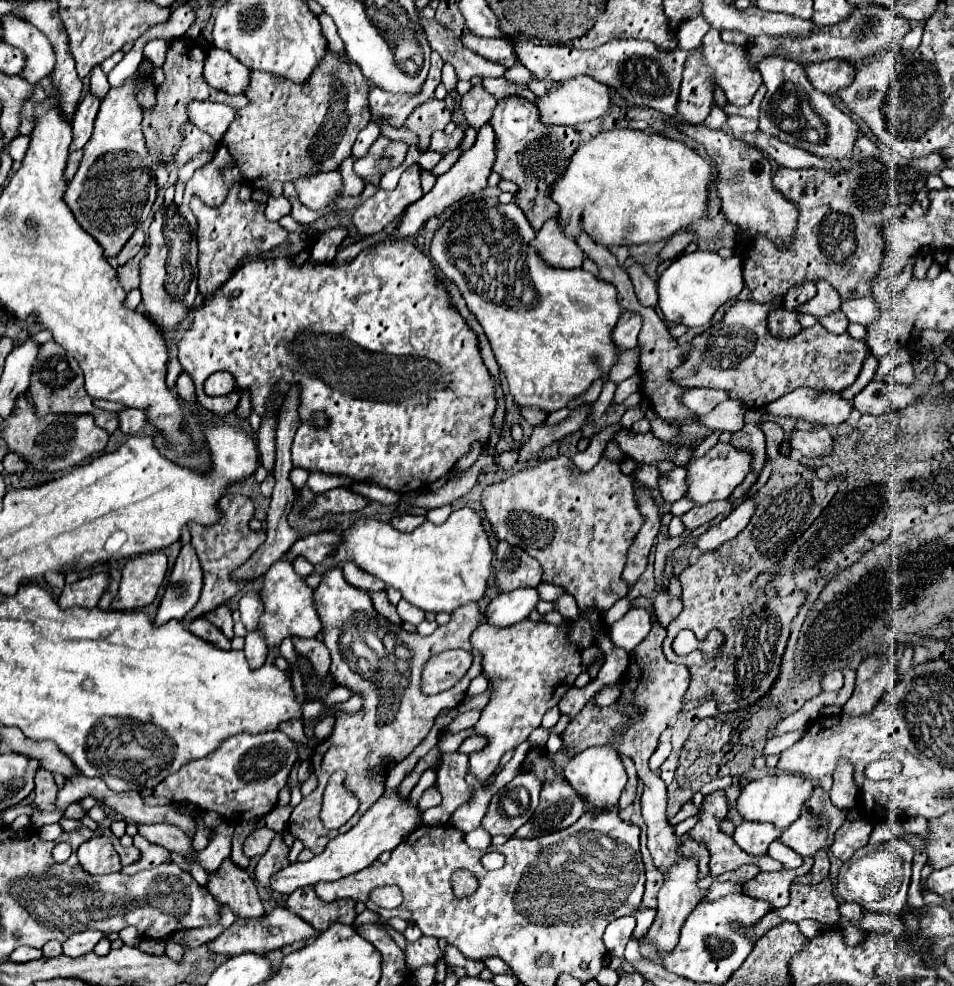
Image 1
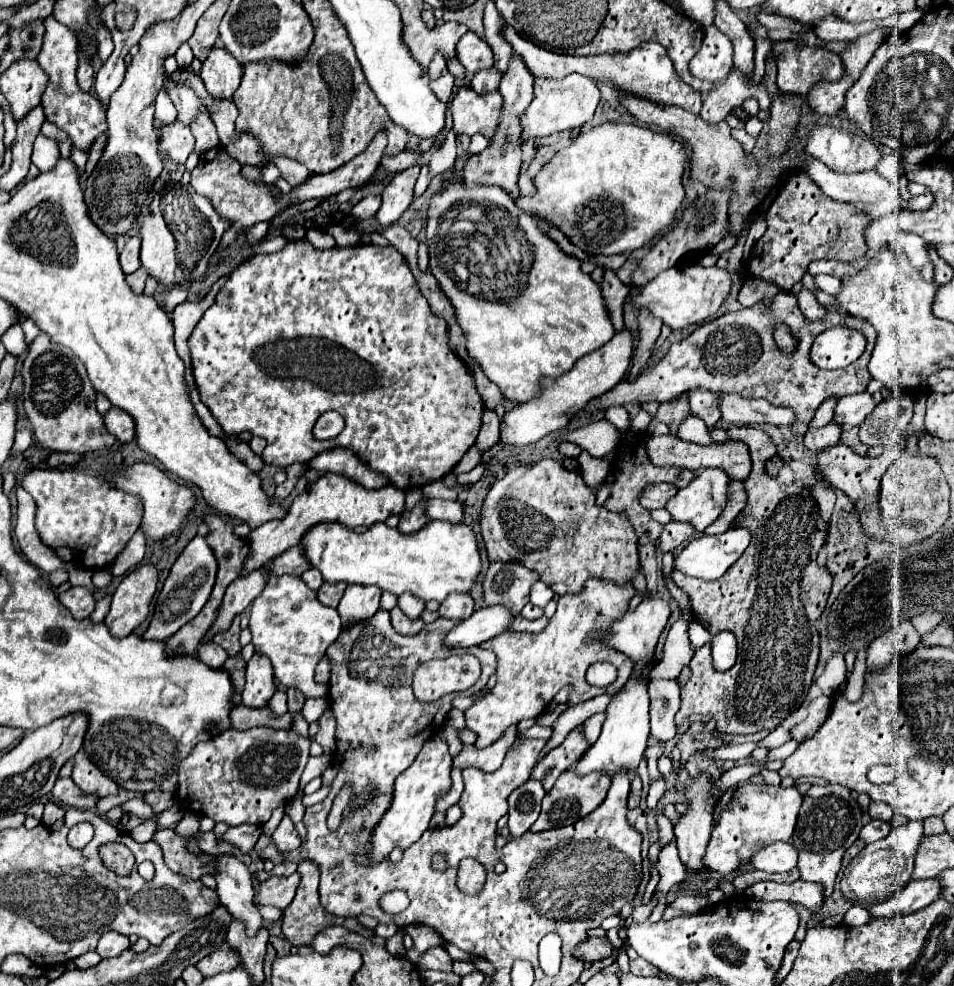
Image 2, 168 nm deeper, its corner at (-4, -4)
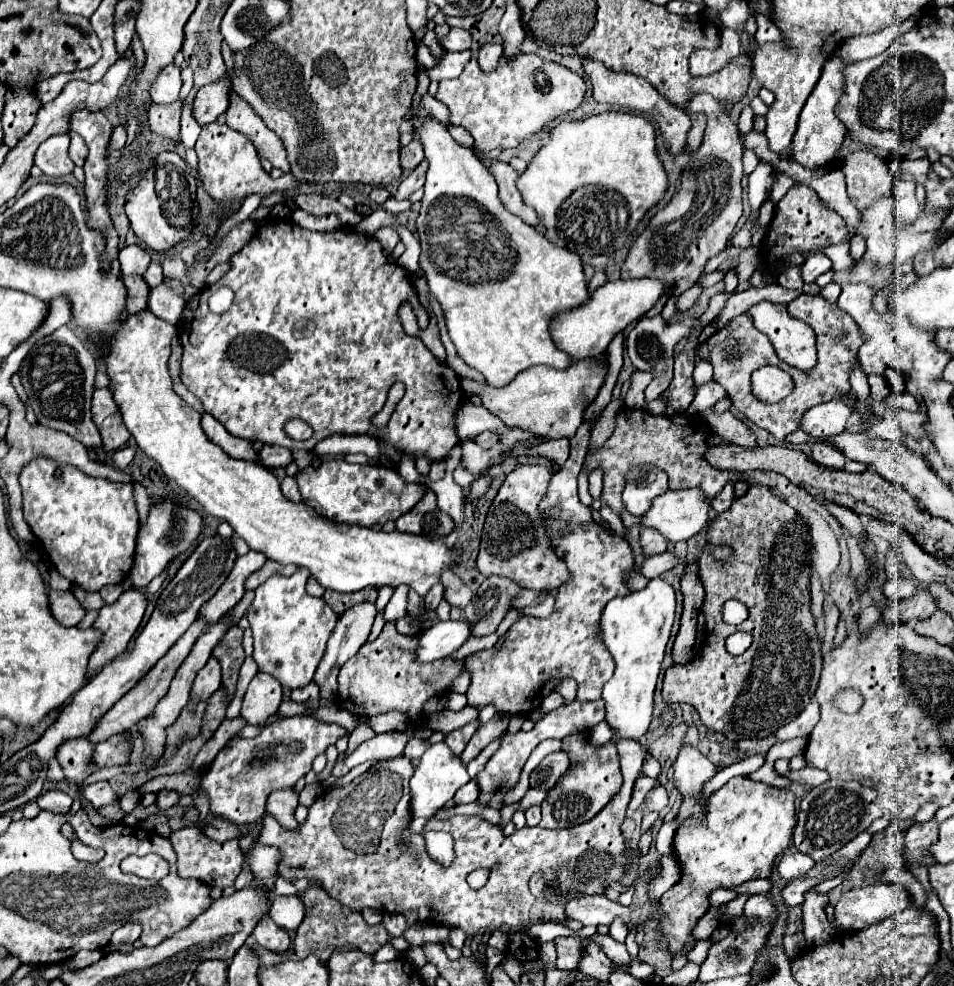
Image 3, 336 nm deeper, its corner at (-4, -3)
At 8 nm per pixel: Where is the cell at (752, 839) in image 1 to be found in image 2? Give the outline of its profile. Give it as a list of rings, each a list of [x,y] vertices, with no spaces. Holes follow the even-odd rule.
[[[772,842],[766,846],[760,846],[752,858],[750,864],[764,872],[788,872],[796,866],[798,854],[792,850],[790,842]]]

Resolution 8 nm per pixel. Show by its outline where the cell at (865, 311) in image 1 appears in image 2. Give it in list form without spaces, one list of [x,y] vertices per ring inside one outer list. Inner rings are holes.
[[[819,274],[815,276],[816,284],[818,288],[822,291],[825,291],[833,296],[836,296],[841,291],[841,279],[830,276],[827,274]]]

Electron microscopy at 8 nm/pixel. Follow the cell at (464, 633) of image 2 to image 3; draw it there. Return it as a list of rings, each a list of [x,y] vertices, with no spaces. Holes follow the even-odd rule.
[[[438,621],[432,627],[420,631],[416,661],[430,663],[436,659],[444,659],[458,647],[462,647],[468,637],[470,629],[466,621]]]

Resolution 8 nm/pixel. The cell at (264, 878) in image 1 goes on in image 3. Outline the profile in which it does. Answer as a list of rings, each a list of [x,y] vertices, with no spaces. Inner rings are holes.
[[[294,787],[278,789],[278,791],[270,793],[268,801],[266,801],[266,811],[272,813],[280,821],[280,825],[284,825],[286,829],[298,827],[298,821],[294,817],[296,807],[298,807],[298,793]]]

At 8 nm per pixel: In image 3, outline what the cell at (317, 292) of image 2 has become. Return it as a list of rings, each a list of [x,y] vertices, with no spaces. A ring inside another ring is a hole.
[[[268,221],[268,223],[262,223],[262,225],[258,225],[254,237],[238,253],[234,253],[230,257],[230,269],[214,285],[204,287],[202,291],[194,293],[186,301],[186,307],[182,311],[182,321],[176,325],[180,343],[182,343],[180,379],[188,387],[188,391],[194,393],[202,401],[206,413],[214,415],[226,427],[228,433],[232,433],[236,437],[242,437],[242,439],[248,439],[248,441],[262,441],[266,445],[280,445],[280,447],[286,447],[290,451],[296,451],[296,449],[312,451],[314,445],[320,439],[326,439],[326,437],[330,437],[334,433],[346,433],[346,435],[362,435],[362,433],[366,433],[366,435],[374,435],[376,439],[384,439],[384,441],[392,443],[394,447],[398,447],[402,453],[406,453],[410,457],[426,455],[432,461],[444,459],[450,453],[450,449],[458,443],[454,419],[456,419],[456,409],[462,405],[462,395],[464,393],[460,389],[458,375],[448,365],[436,361],[436,357],[426,349],[426,345],[422,343],[420,337],[412,337],[412,335],[408,335],[402,329],[398,309],[400,309],[400,305],[404,301],[410,303],[410,307],[412,307],[412,311],[416,315],[418,327],[420,329],[426,329],[428,315],[426,315],[424,307],[420,305],[414,287],[410,285],[408,273],[400,265],[388,263],[382,247],[380,247],[380,243],[372,235],[358,233],[358,231],[348,231],[346,227],[344,229],[336,229],[336,231],[324,231],[324,233],[320,233],[320,231],[308,231],[308,229],[302,229],[300,225],[296,225],[292,221],[280,221],[280,223],[270,223]],[[222,285],[226,285],[226,287],[230,287],[234,291],[234,301],[232,301],[232,307],[226,313],[216,315],[216,313],[212,313],[208,309],[208,297],[210,297],[210,293],[214,289],[218,289]],[[396,381],[402,381],[406,385],[406,393],[404,393],[402,401],[396,405],[396,409],[394,409],[388,425],[374,427],[372,425],[372,417],[384,407],[386,397],[388,397],[388,391],[390,391],[390,385],[394,385]],[[290,417],[304,419],[312,427],[312,431],[314,431],[312,437],[306,439],[306,441],[294,441],[294,439],[290,439],[284,433],[284,423]]]

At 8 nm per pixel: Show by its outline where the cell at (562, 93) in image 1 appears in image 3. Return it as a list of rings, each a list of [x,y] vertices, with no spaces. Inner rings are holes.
[[[518,53],[516,57],[500,57],[500,63],[494,71],[482,71],[478,65],[478,59],[472,57],[460,77],[456,79],[444,79],[440,81],[440,87],[436,91],[436,99],[444,103],[450,109],[450,123],[464,127],[472,137],[480,151],[492,151],[492,149],[508,149],[520,145],[526,137],[538,133],[548,121],[556,119],[558,115],[576,109],[586,95],[586,83],[578,73],[572,73],[570,69],[546,61],[538,57],[536,53]]]

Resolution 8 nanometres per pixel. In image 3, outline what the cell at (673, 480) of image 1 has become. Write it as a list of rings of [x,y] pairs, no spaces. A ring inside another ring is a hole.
[[[636,465],[626,475],[626,487],[622,491],[622,503],[628,513],[642,515],[654,497],[668,491],[668,477],[654,465]]]

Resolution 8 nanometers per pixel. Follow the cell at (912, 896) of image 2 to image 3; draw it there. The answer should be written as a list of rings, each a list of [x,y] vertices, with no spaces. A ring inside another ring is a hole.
[[[874,883],[842,893],[834,905],[834,919],[842,931],[860,931],[904,911],[908,905],[908,893],[900,885]]]

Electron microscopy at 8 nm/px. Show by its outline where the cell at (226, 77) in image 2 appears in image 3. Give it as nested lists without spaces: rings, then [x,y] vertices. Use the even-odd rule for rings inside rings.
[[[230,77],[226,81],[204,85],[198,95],[194,97],[194,119],[200,125],[214,123],[218,115],[224,113],[228,107],[228,89],[230,89]]]

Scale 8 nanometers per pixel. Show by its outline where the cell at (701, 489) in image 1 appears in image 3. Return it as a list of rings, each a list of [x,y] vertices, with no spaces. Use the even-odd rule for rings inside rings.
[[[666,491],[642,515],[642,525],[660,531],[670,543],[688,541],[706,527],[710,501],[692,491]]]

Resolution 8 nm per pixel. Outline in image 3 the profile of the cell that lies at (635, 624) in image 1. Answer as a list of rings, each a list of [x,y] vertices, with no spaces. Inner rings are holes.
[[[652,579],[642,591],[628,593],[624,597],[614,597],[600,619],[600,629],[606,647],[616,661],[616,673],[604,685],[602,699],[606,701],[606,721],[618,731],[612,739],[642,739],[652,721],[652,697],[664,659],[664,649],[670,639],[670,629],[674,623],[676,597],[674,589],[664,579]]]

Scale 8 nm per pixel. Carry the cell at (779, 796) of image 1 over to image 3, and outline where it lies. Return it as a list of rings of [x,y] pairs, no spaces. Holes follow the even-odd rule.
[[[734,777],[730,779],[720,791],[712,793],[706,801],[706,815],[702,819],[692,817],[684,825],[680,825],[674,833],[674,855],[678,863],[682,865],[682,877],[680,881],[666,891],[660,897],[660,941],[666,945],[666,949],[676,955],[686,955],[694,949],[696,937],[692,935],[698,919],[710,911],[710,893],[716,889],[732,889],[742,885],[750,879],[766,879],[772,873],[774,861],[790,847],[792,833],[796,827],[796,805],[794,805],[794,793],[788,789],[768,787],[764,783],[754,783],[746,777]]]

